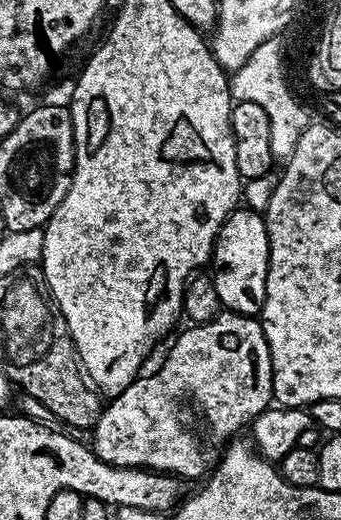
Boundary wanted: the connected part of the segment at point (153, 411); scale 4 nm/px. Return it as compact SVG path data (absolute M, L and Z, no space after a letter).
M222 312L210 322L188 328L174 340L157 374L137 377L123 392L108 399L91 431L91 449L105 462L168 472L185 480L197 478L210 469L209 454L185 423L181 405L188 398L209 421L210 432L224 440L232 439L240 426L248 427L254 418L270 409L274 401L273 365L265 333L256 317Z

